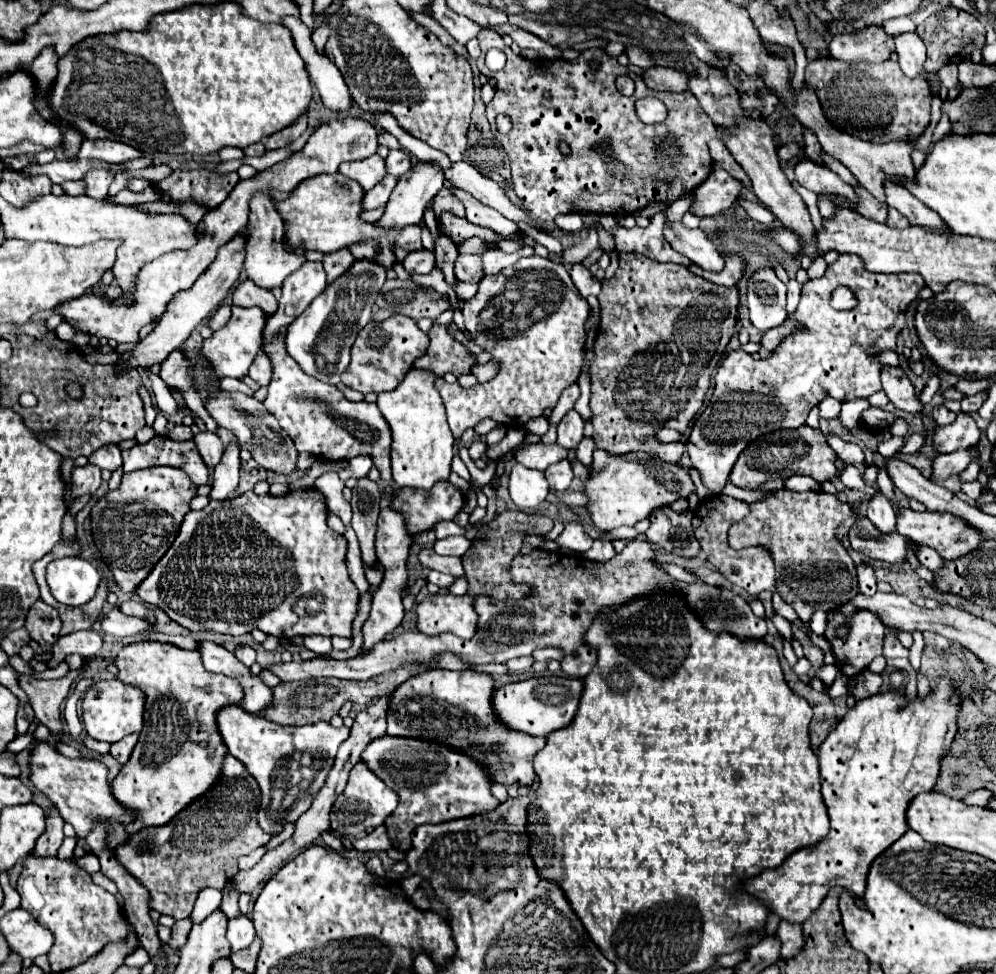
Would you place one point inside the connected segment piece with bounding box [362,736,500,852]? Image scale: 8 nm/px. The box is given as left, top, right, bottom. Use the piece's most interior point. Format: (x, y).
(436, 784)

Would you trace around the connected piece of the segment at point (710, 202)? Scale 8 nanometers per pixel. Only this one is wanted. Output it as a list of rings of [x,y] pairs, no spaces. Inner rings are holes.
[[[712,168],[710,176],[704,180],[704,184],[698,186],[696,200],[694,200],[694,206],[690,208],[690,212],[694,212],[700,218],[722,214],[736,202],[740,190],[742,190],[740,182],[734,180],[726,170]]]

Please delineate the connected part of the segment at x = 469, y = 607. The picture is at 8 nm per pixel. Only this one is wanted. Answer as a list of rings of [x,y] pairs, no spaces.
[[[430,596],[418,604],[416,612],[418,630],[424,634],[450,632],[464,640],[476,634],[478,614],[474,610],[474,596]]]

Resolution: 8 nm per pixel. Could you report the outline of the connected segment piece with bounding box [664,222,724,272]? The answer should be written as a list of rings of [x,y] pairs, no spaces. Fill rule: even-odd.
[[[666,222],[664,224],[664,238],[670,246],[692,260],[694,264],[702,266],[708,272],[720,272],[724,266],[722,256],[716,252],[710,238],[700,230],[690,230],[682,222]]]

